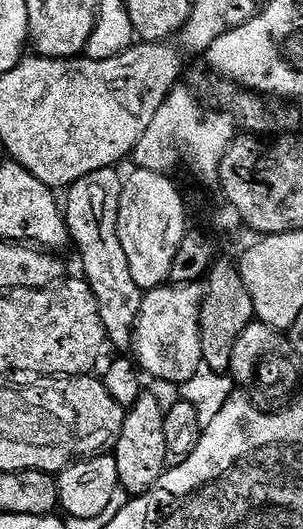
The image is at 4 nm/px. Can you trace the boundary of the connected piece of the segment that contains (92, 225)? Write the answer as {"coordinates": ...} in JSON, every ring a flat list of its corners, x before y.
{"coordinates":[[107,167,90,173,67,188,68,203,63,204,64,222,68,224,71,242,80,250,80,263,84,266,83,278,88,280,90,289,98,301,98,313,104,322,107,342,117,347,117,352,133,346,136,322,142,309,145,292,134,281,130,273,130,261,126,261,126,249,118,237,118,213,124,179,119,170]]}

